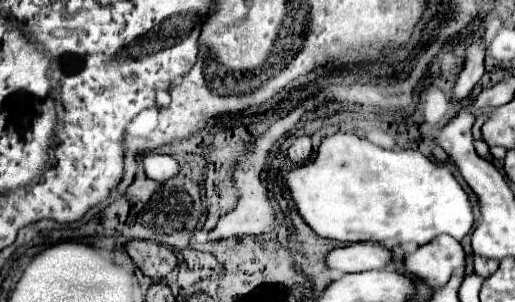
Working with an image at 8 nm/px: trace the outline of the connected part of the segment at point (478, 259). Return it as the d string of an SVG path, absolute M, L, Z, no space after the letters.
M479 254L473 256L475 258L475 272L483 278L489 278L495 270L497 270L497 260L489 260L489 258L483 258Z

